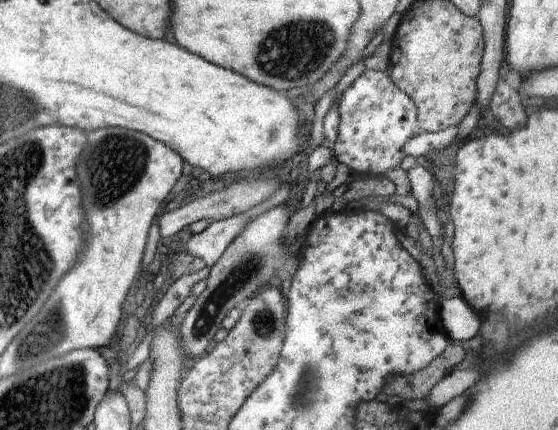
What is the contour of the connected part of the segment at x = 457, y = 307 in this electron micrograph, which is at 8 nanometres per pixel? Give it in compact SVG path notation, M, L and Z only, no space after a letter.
M449 294L439 301L440 326L449 339L467 341L479 333L482 321L461 295L452 297Z

